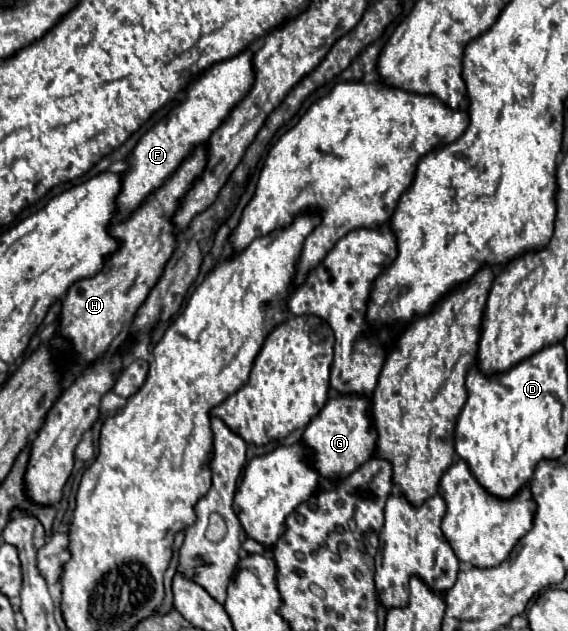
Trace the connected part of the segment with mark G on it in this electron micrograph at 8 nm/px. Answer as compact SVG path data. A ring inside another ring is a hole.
M358 395L332 397L320 409L320 413L308 423L302 433L302 443L308 443L316 451L316 471L324 479L344 479L356 467L362 467L376 449L376 433L372 433L370 421L370 401Z

